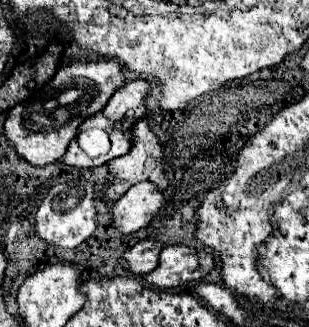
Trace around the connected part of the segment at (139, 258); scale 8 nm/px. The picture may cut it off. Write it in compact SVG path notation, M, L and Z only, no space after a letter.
M140 240L128 252L124 252L122 266L136 274L148 274L158 266L162 248L164 244L158 240Z

